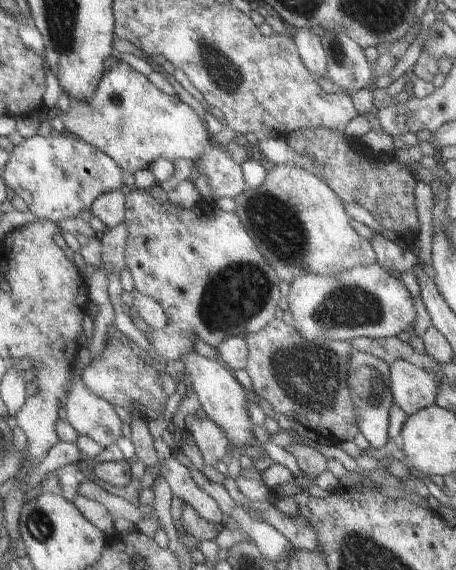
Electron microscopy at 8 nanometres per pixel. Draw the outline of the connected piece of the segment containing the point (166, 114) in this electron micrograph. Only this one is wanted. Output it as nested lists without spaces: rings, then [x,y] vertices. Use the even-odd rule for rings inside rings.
[[[118,59],[96,87],[91,99],[76,100],[72,98],[66,111],[58,111],[58,118],[64,123],[64,132],[91,144],[101,153],[108,155],[122,170],[134,175],[139,170],[147,169],[156,159],[163,158],[177,161],[181,158],[194,160],[211,145],[210,132],[206,123],[176,95],[160,92],[150,81],[135,71],[130,65]]]

